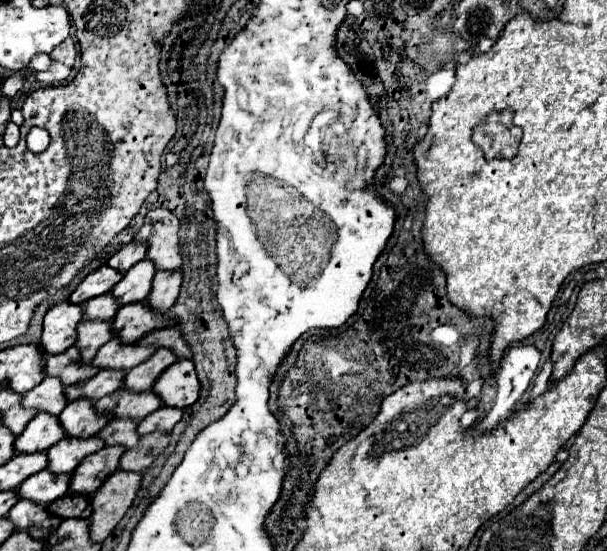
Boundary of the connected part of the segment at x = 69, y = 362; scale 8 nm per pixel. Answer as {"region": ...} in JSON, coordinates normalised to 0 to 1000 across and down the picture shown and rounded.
{"region":[[[114,630],[107,641],[81,644],[74,652],[74,681],[77,684],[97,684],[104,699],[124,699],[133,695],[153,681],[160,681],[160,666],[153,662],[133,662],[130,659],[130,637],[127,630]]]}

